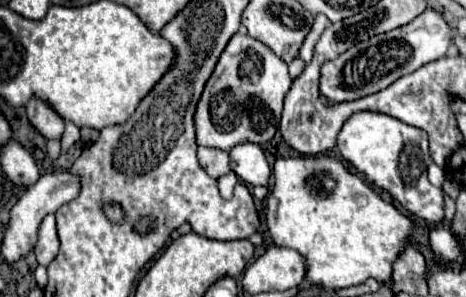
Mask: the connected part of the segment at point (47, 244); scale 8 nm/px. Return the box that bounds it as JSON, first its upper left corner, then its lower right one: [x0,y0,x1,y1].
[34,214,58,266]

